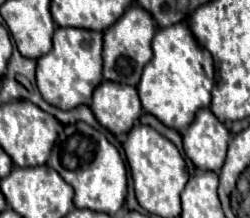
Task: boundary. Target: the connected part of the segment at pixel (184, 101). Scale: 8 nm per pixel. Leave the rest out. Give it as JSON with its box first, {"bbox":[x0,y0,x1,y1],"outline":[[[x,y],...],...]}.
{"bbox":[137,24,215,132],"outline":[[[185,24],[161,28],[153,38],[153,58],[143,70],[137,92],[143,110],[153,114],[165,126],[183,132],[193,122],[197,110],[207,108],[211,102],[211,88],[215,83],[215,68],[211,54],[203,50],[191,36]]]}

